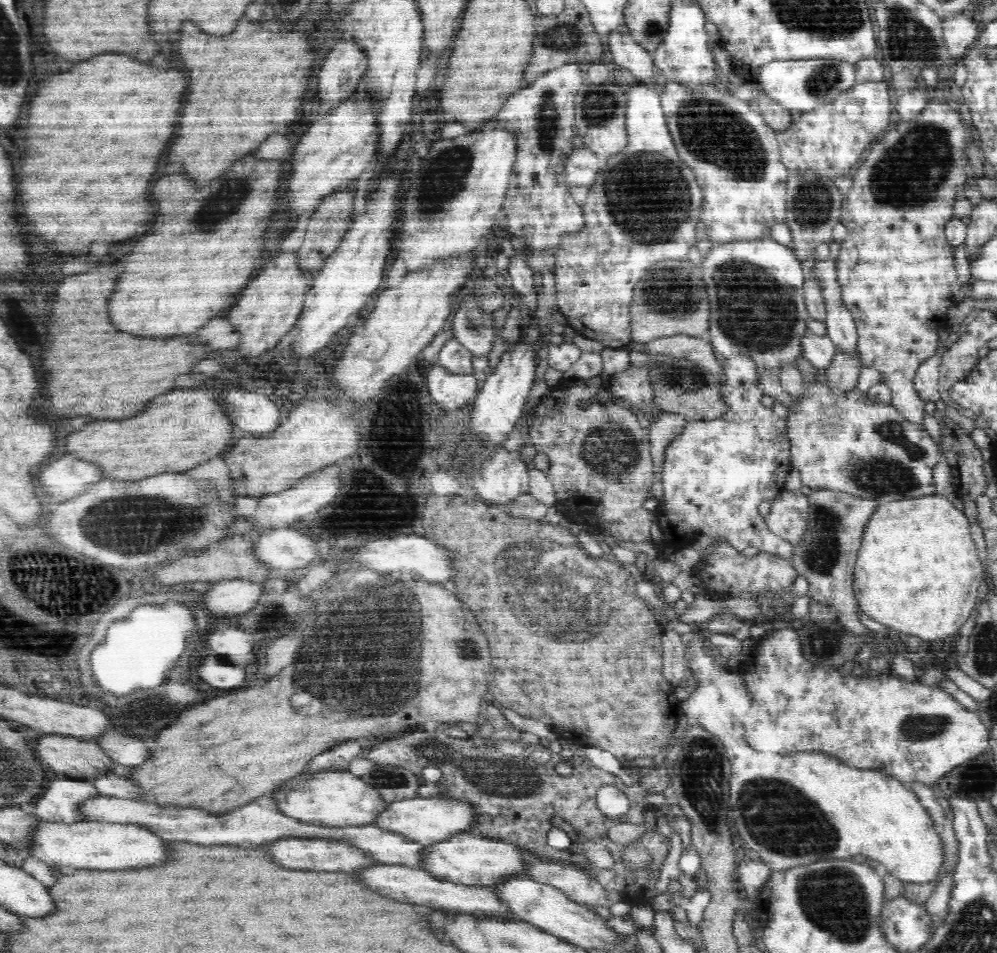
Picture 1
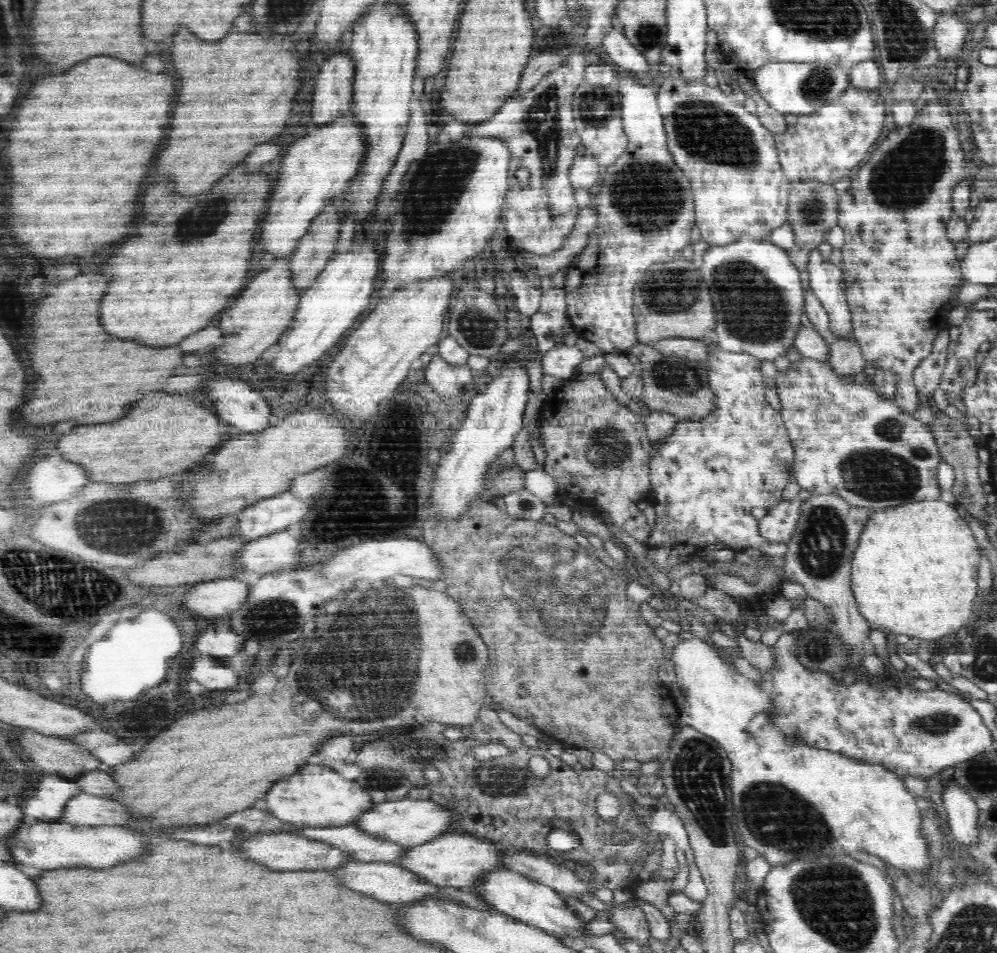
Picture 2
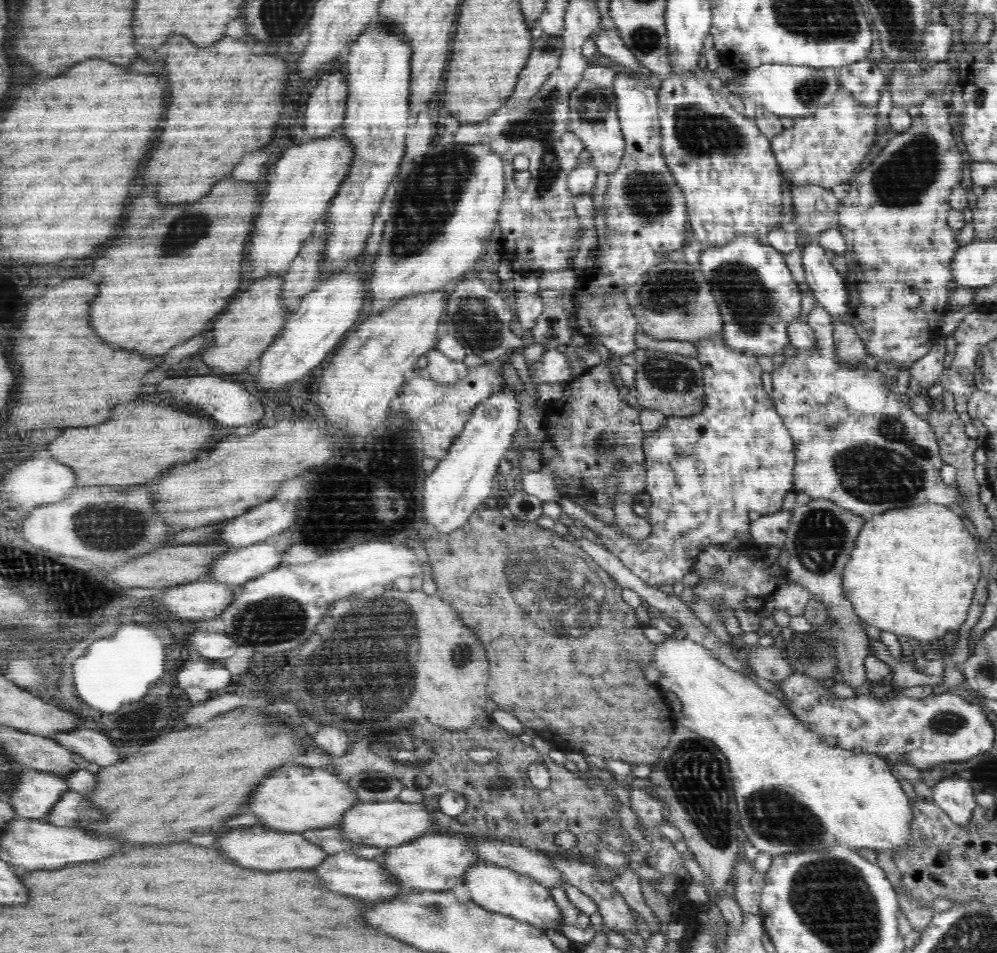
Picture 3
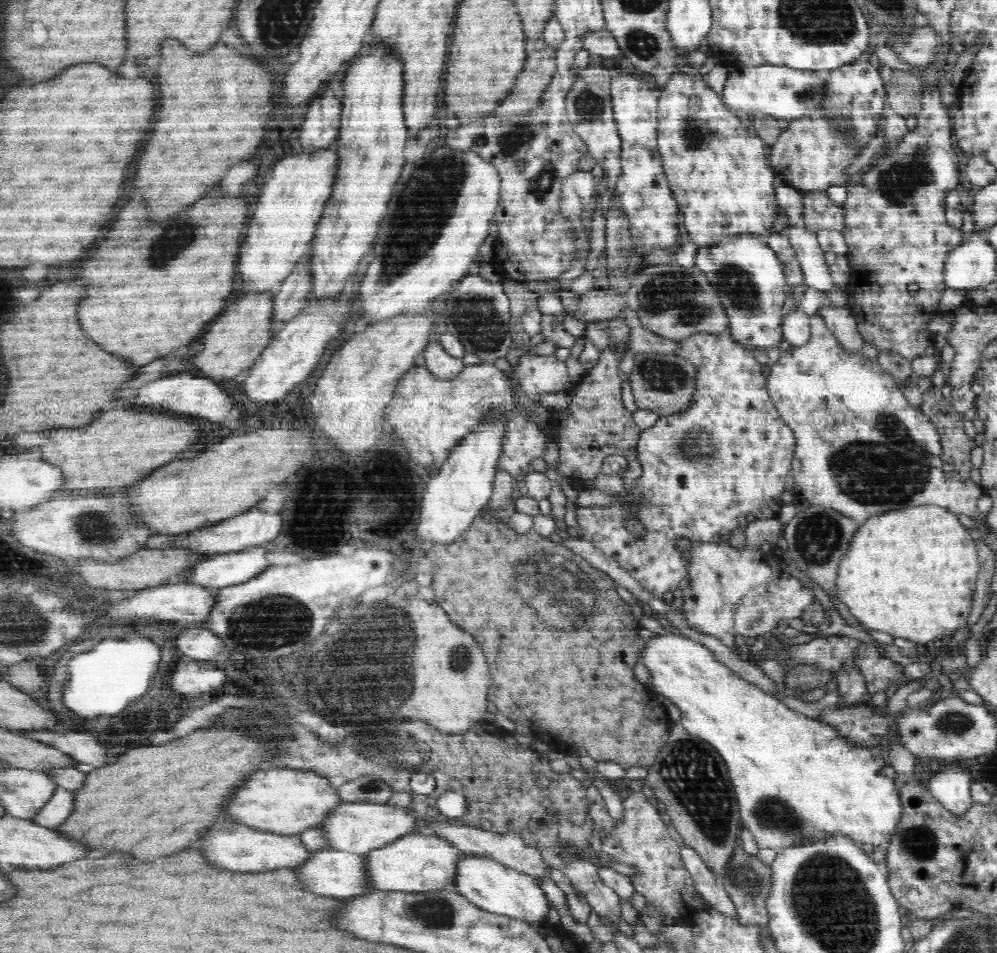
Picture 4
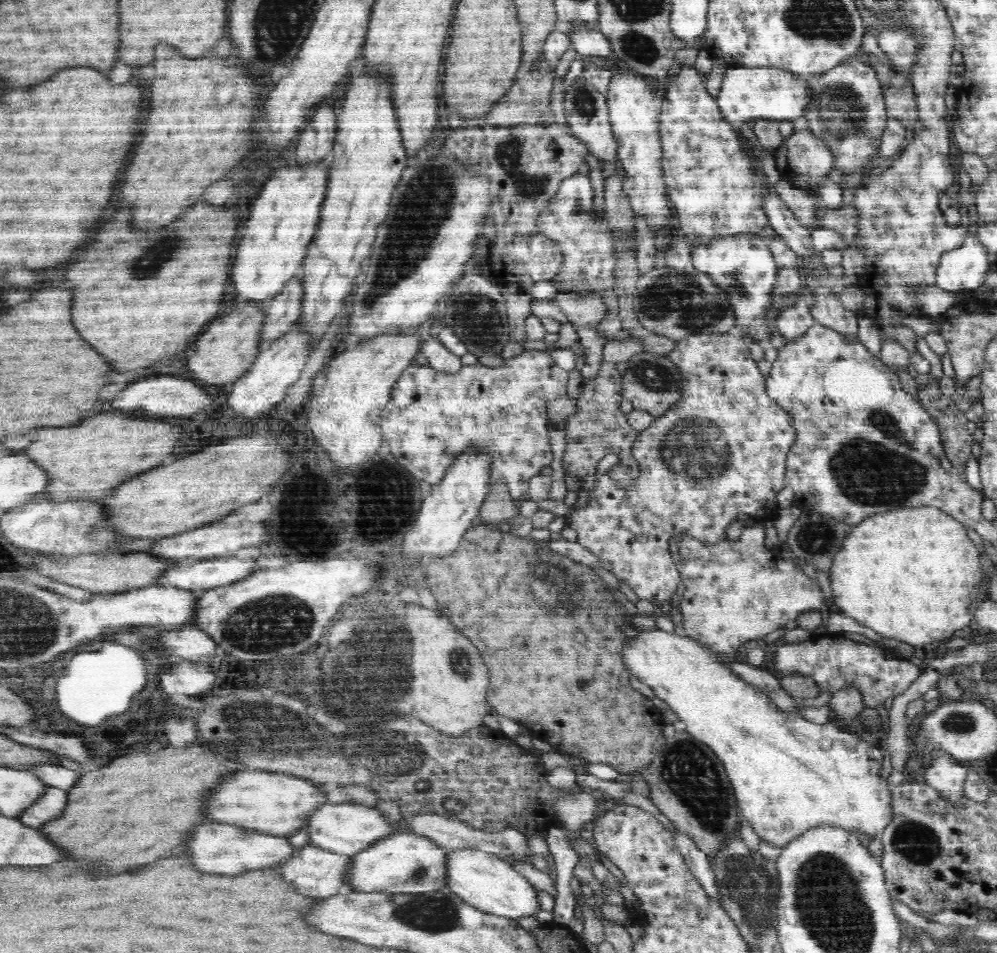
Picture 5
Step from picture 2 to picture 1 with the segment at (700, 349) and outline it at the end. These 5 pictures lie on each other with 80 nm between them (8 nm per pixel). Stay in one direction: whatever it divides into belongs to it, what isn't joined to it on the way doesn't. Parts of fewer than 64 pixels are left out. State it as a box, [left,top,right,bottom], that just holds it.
[644,334,723,384]

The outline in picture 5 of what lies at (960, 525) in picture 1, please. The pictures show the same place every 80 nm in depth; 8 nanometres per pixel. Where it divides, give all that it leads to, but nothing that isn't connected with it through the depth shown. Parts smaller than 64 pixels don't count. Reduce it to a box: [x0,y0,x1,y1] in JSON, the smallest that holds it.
[829,506,980,648]

